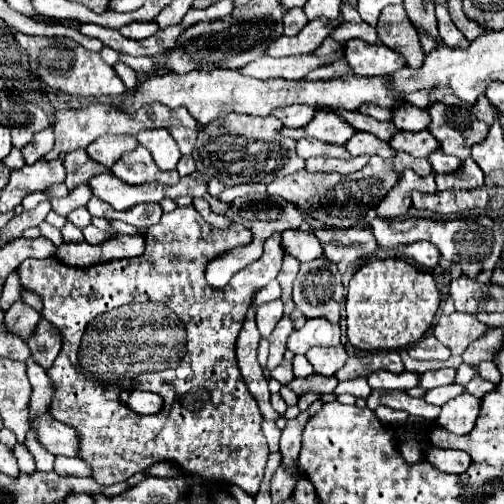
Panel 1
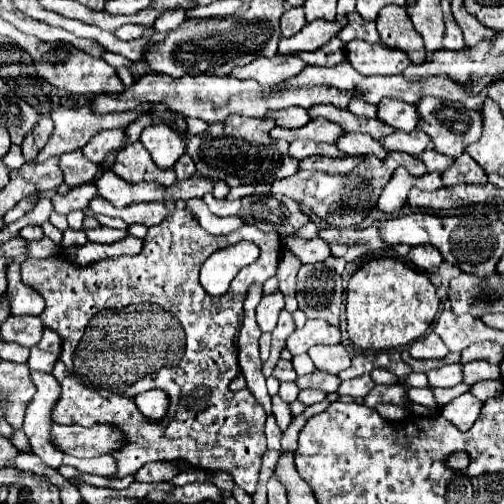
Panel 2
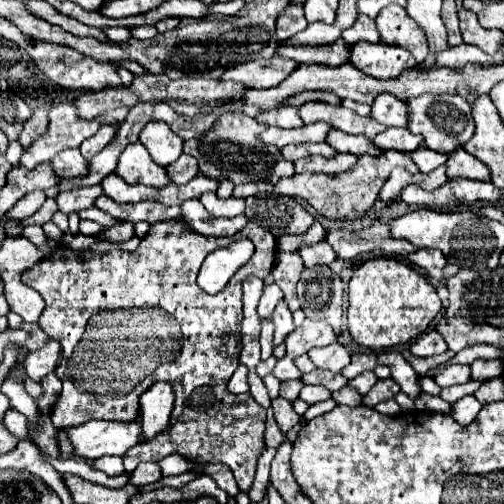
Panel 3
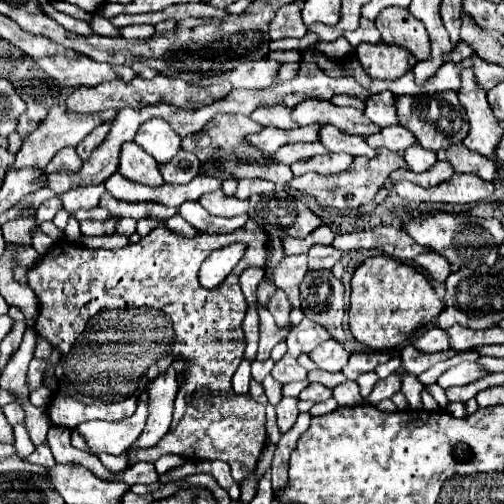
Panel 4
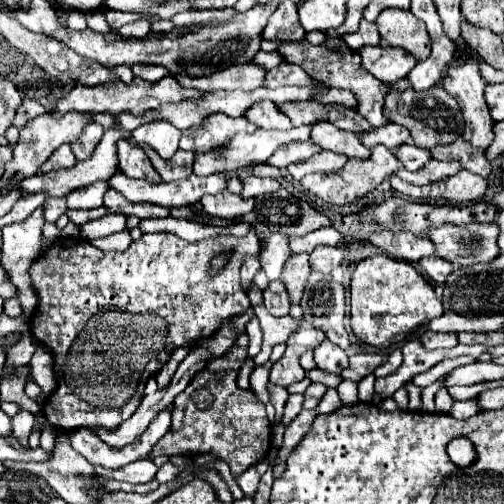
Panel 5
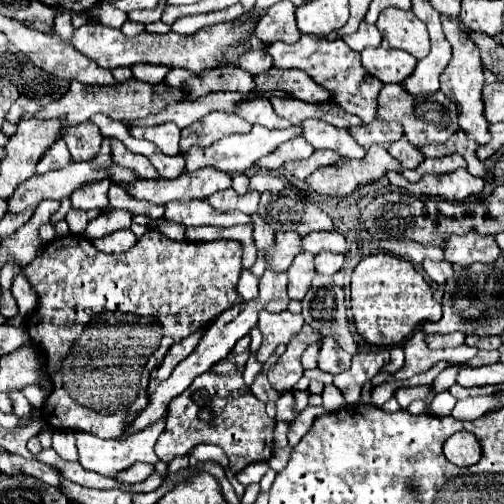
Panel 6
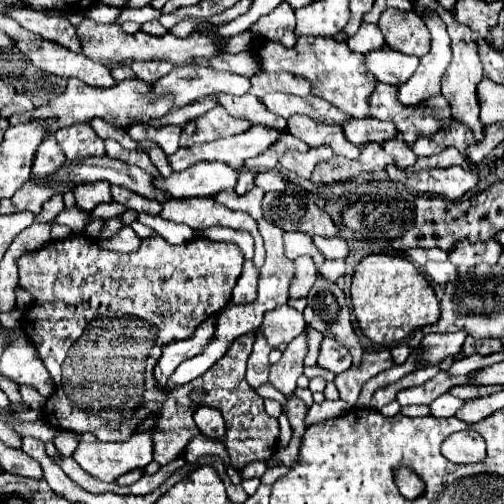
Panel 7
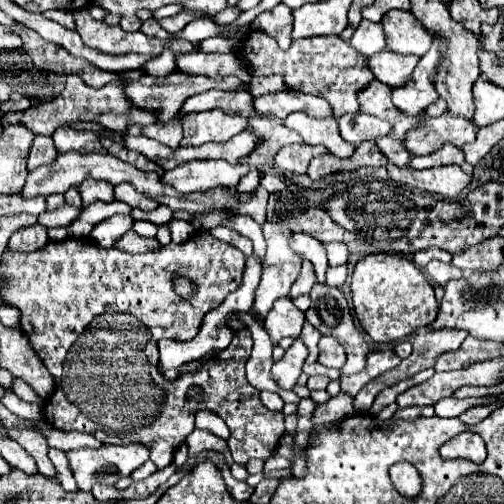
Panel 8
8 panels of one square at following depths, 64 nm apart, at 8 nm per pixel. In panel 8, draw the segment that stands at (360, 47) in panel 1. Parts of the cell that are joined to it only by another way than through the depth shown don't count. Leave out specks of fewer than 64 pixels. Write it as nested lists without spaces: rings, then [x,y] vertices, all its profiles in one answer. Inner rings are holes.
[[[382,50],[376,56],[368,58],[368,68],[376,76],[376,80],[392,88],[404,86],[410,80],[416,64],[418,64],[418,56],[404,56],[390,50]]]

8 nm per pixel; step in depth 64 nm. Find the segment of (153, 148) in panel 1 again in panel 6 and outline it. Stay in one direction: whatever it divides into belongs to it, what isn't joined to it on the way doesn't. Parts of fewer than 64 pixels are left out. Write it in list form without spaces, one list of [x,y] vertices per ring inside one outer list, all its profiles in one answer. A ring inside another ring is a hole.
[[[174,123],[149,127],[132,126],[130,133],[135,138],[154,142],[162,150],[162,154],[166,154],[166,156],[176,156],[180,152],[180,148],[178,148],[180,128]]]

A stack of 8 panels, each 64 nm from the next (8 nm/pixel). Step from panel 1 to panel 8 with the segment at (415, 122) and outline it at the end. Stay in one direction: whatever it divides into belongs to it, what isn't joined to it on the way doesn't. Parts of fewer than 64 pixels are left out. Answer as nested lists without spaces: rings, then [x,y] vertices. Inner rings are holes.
[[[250,32],[244,42],[236,48],[236,54],[240,54],[252,76],[270,76],[270,74],[282,74],[290,86],[294,86],[300,92],[320,96],[328,100],[328,104],[334,110],[334,116],[340,118],[348,112],[358,112],[358,92],[360,88],[366,88],[370,80],[374,80],[366,58],[356,52],[350,42],[340,40],[338,36],[316,36],[312,38],[298,39],[292,42],[288,50],[280,50],[276,40],[266,36],[264,32]],[[306,52],[308,52],[308,64],[312,64],[310,70],[304,68],[306,62]],[[318,62],[318,68],[314,64]]]

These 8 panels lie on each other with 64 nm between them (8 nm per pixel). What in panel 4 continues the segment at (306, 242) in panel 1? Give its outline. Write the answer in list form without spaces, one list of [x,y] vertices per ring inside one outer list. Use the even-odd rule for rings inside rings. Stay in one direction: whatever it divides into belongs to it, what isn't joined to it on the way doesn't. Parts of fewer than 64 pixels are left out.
[[[316,244],[308,250],[308,268],[310,270],[330,270],[338,260],[340,260],[340,252],[332,246],[322,246],[322,244]]]

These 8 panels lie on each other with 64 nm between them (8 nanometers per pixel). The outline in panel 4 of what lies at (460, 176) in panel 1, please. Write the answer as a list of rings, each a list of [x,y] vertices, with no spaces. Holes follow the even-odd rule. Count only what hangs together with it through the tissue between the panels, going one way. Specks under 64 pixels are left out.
[[[462,142],[448,150],[440,150],[438,160],[450,162],[456,174],[476,174],[486,182],[492,182],[496,174],[496,164],[490,158],[484,158],[478,152],[468,150]]]

